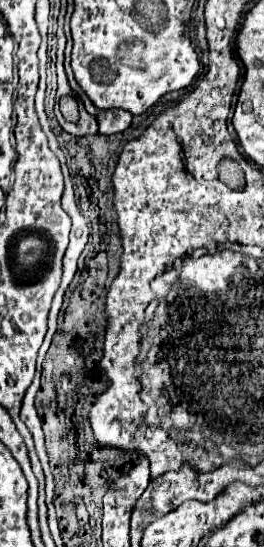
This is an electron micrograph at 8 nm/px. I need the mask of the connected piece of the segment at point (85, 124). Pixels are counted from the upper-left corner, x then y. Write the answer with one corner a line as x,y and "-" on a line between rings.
83,106
79,108
79,112
81,112
81,118
79,118
77,124
73,124
73,122
65,122
65,120
59,120
61,128
63,128
67,134
75,136
75,138
89,136
89,134
97,134
97,120
95,120
93,116
89,116
89,114
85,112

